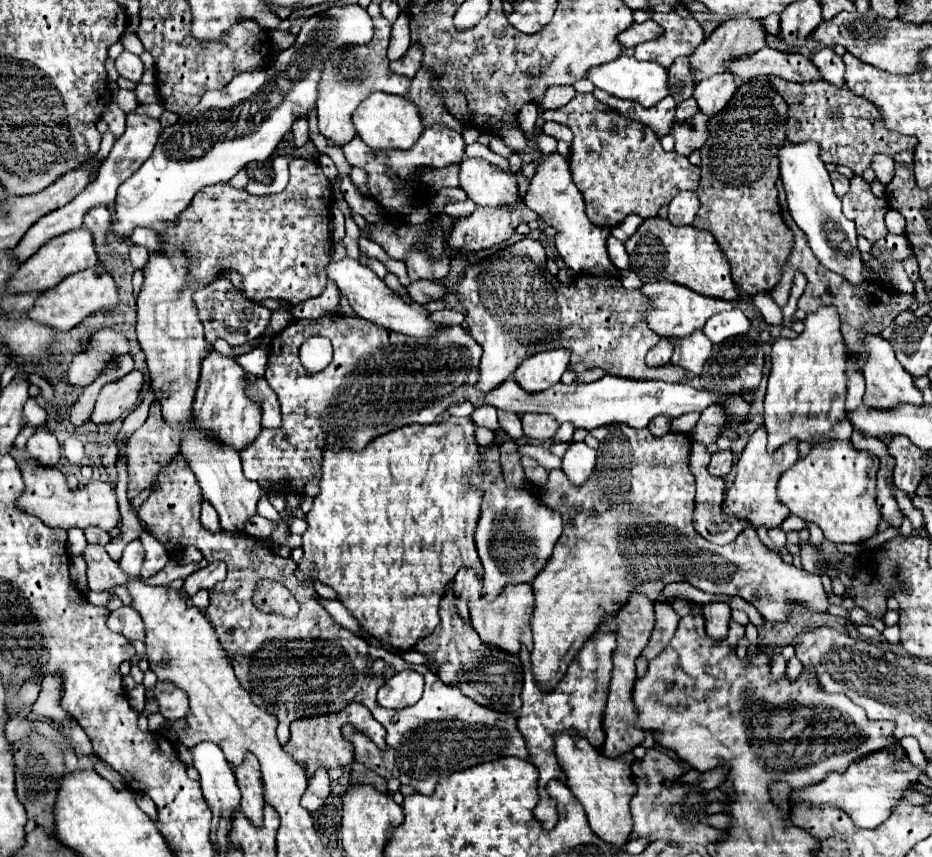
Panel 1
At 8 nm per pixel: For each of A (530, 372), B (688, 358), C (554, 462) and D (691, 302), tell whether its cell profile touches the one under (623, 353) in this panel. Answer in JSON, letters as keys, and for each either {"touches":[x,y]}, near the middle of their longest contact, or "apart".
{"A":{"touches":[544,351]},"B":{"touches":[680,367]},"C":"apart","D":{"touches":[643,314]}}

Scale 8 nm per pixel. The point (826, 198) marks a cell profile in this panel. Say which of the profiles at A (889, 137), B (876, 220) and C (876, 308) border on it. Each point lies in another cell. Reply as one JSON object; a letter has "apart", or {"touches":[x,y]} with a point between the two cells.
{"A":{"touches":[811,141]},"B":{"touches":[847,218]},"C":{"touches":[815,254]}}

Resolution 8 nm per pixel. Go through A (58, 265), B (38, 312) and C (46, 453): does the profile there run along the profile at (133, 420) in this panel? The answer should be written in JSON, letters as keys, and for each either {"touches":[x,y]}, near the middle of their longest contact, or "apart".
{"A":"apart","B":"apart","C":"apart"}

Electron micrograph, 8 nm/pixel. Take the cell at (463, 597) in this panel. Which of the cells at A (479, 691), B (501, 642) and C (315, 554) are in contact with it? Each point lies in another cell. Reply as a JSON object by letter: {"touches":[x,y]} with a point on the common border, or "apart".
{"A":{"touches":[456,607]},"B":{"touches":[468,610]},"C":{"touches":[468,568]}}

